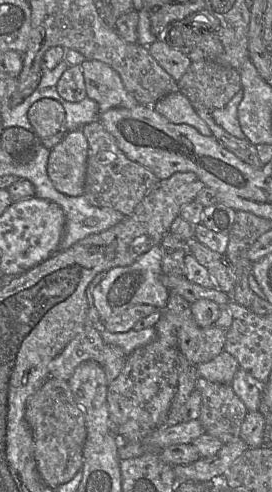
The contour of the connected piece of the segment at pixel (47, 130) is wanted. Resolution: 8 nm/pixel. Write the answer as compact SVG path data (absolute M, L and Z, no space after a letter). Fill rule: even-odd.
M52 98L36 101L28 111L28 119L36 131L37 143L60 131L66 131L63 129L65 118L64 107Z

